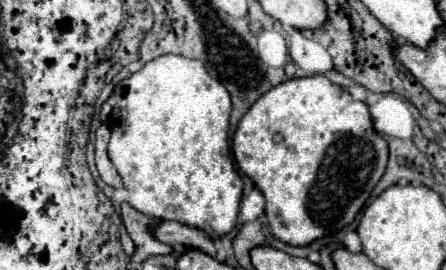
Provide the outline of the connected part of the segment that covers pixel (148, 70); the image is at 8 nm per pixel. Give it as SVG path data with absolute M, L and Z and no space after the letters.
M162 55L146 63L114 91L114 111L110 113L112 139L108 155L130 193L130 205L154 219L178 221L202 229L210 239L220 239L236 225L242 199L242 179L230 157L230 95L222 83L212 79L202 61L182 55Z

